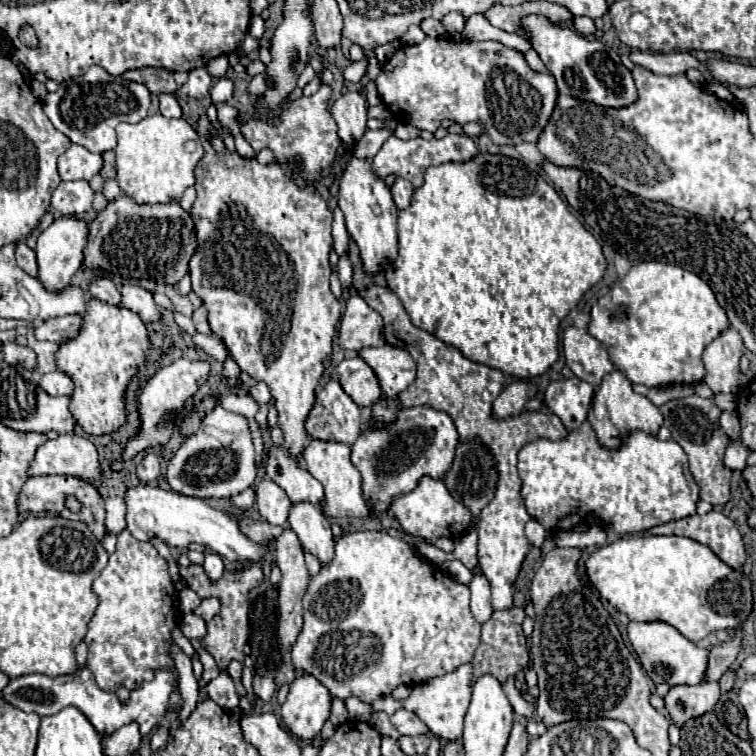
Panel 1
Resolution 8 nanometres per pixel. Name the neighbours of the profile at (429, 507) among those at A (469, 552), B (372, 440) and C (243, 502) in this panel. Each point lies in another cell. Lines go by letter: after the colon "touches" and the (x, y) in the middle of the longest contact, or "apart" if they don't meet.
A: touches (465, 532)
B: touches (415, 488)
C: apart

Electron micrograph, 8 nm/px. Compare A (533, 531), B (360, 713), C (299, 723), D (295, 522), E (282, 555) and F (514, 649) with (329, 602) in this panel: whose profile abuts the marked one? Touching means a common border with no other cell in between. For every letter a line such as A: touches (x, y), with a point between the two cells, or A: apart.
A: apart
B: touches (358, 699)
C: touches (318, 682)
D: touches (333, 555)
E: touches (302, 612)
F: touches (478, 645)

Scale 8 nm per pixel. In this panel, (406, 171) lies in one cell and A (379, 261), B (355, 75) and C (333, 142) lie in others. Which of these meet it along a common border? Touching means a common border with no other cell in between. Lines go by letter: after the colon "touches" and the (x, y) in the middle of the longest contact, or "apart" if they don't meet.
A: touches (375, 171)
B: apart
C: apart

